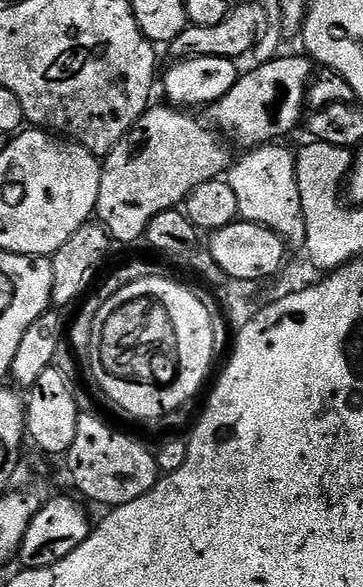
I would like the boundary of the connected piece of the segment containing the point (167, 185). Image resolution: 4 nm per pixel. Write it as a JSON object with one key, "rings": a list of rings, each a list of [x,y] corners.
{"rings":[[[149,107],[135,126],[128,131],[128,135],[103,157],[95,215],[115,243],[117,240],[120,244],[132,244],[139,236],[141,239],[147,233],[150,222],[155,216],[183,205],[188,195],[198,186],[202,186],[202,182],[217,179],[229,167],[230,159],[228,160],[228,152],[224,149],[225,141],[207,123],[199,124],[192,117],[195,115],[179,107],[163,107]]]}

